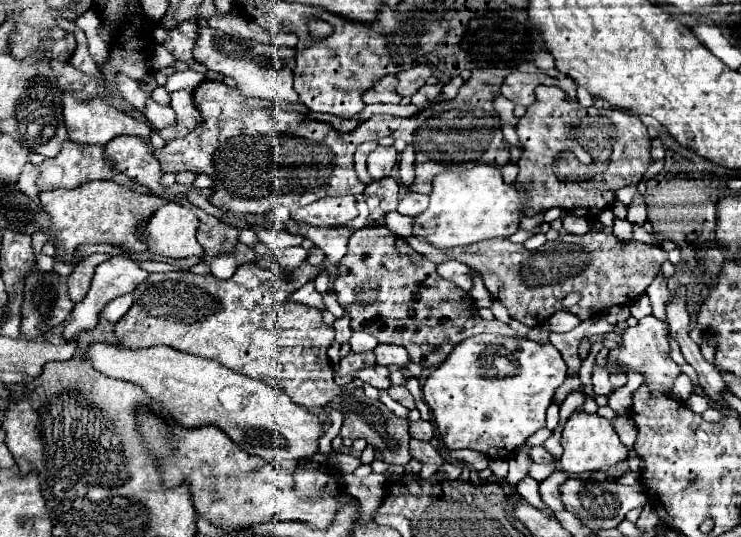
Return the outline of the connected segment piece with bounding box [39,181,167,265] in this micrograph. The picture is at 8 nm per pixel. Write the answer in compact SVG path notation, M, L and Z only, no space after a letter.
M89 181L77 189L55 189L43 191L41 195L43 209L51 217L51 237L57 241L57 255L67 265L79 263L77 249L87 243L111 243L111 245L127 245L133 251L145 251L147 245L139 239L141 227L147 219L167 201L161 197L137 195L135 191L121 187L113 181Z

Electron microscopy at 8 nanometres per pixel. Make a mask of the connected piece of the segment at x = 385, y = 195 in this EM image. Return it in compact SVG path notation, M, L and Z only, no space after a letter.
M385 177L381 181L371 181L365 189L367 195L379 197L386 213L397 210L399 204L399 181L393 177Z

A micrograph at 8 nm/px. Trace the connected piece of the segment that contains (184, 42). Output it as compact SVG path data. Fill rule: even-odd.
M171 29L169 35L167 35L167 41L165 41L165 47L171 51L171 55L179 61L187 61L189 69L193 71L201 71L201 73L207 73L207 67L203 63L199 63L195 57L193 57L193 47L195 47L195 41L187 39L185 35L181 35L177 29Z

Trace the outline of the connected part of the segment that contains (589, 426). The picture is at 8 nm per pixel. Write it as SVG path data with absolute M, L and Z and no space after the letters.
M577 411L569 417L569 421L561 433L561 447L563 447L563 457L559 461L561 469L571 475L607 471L609 467L613 467L619 461L625 461L629 457L629 449L619 441L613 425L607 419L603 419L599 415L589 415L585 411Z

